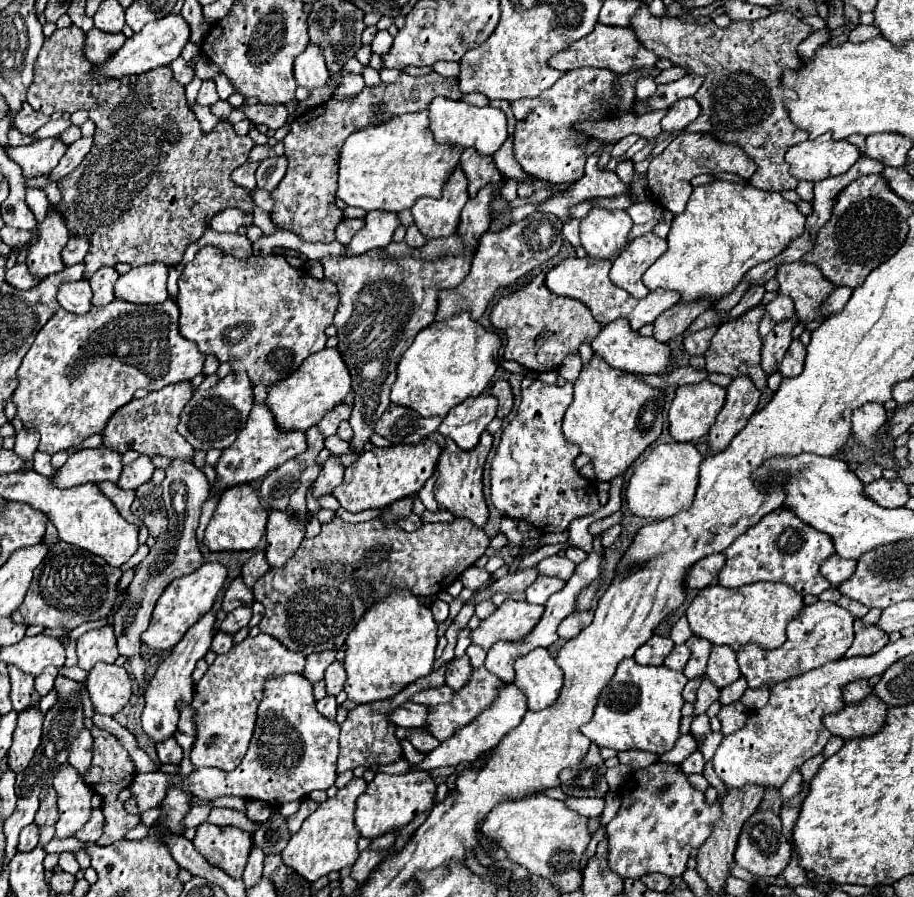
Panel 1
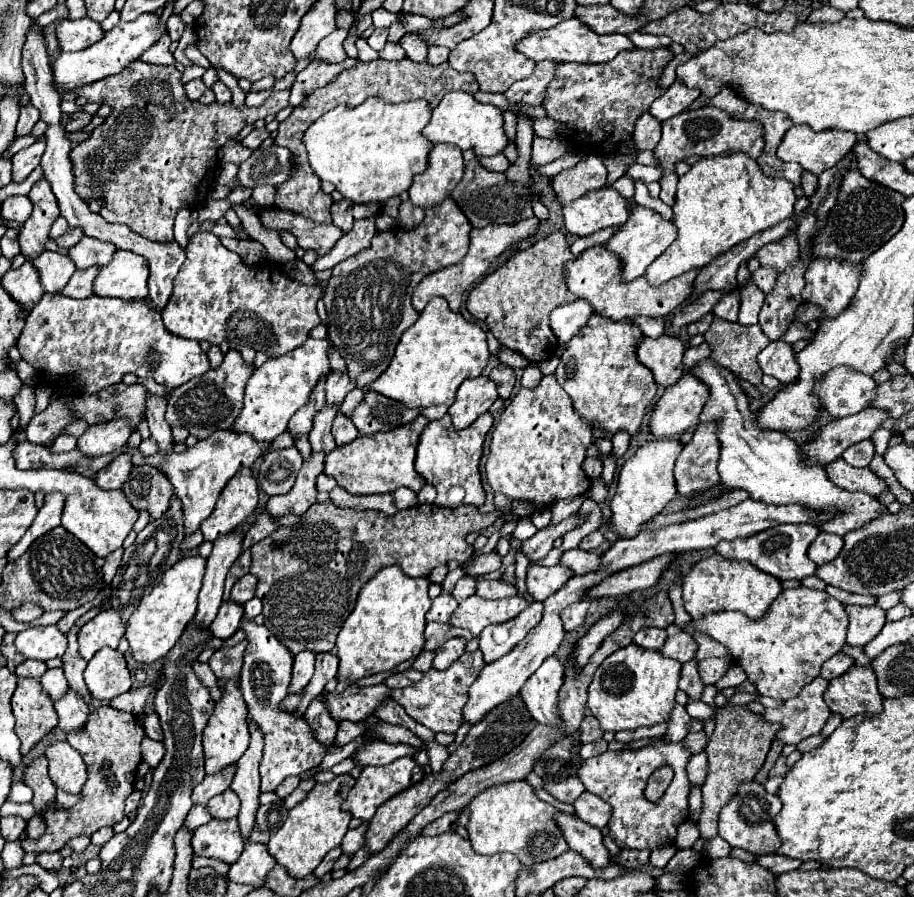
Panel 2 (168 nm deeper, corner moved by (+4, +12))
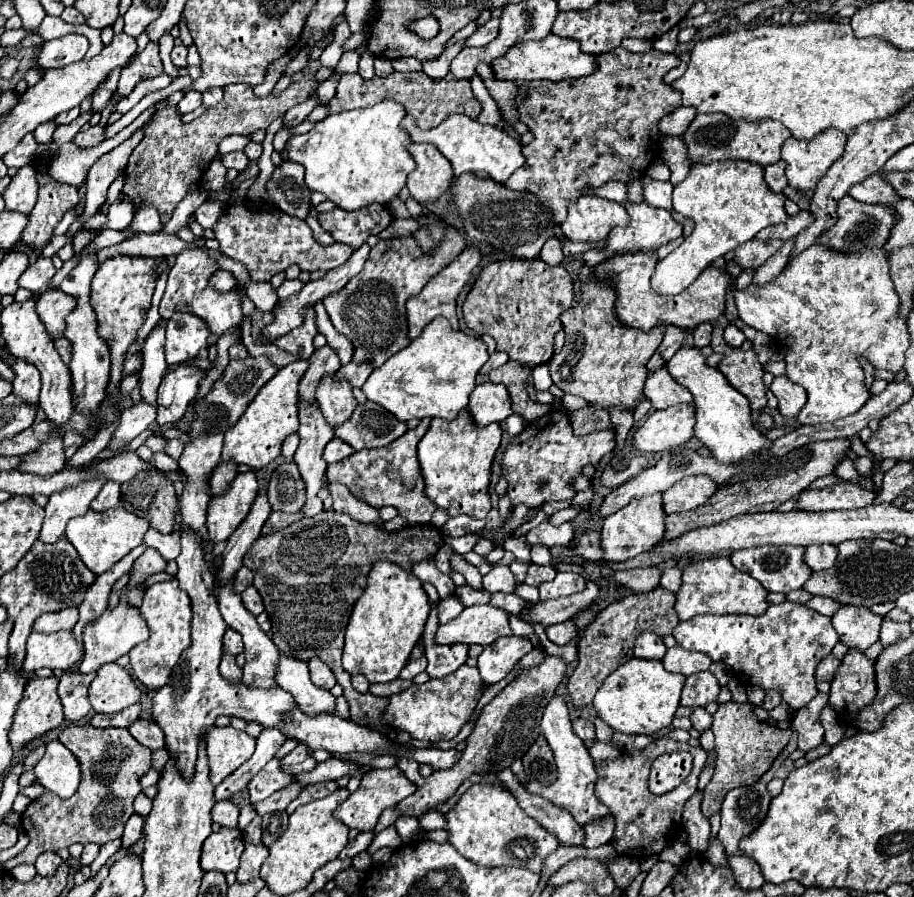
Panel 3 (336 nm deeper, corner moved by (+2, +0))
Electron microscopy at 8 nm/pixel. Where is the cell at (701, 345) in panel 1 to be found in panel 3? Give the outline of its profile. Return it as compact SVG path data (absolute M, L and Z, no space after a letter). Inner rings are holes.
M700 323L698 327L692 329L692 337L694 337L694 347L702 349L706 345L710 345L710 337L712 337L712 325L710 323Z

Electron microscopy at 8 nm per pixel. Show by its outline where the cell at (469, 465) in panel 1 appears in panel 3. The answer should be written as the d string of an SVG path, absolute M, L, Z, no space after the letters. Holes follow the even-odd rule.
M464 409L454 421L432 419L430 429L418 443L418 459L426 481L426 497L440 509L446 509L450 517L470 515L472 519L486 519L490 511L490 471L500 447L500 439L502 427L498 423L478 427L474 425L468 409Z

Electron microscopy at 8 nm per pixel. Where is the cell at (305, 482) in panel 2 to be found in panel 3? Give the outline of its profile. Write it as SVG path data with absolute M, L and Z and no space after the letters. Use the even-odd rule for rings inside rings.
M300 397L300 445L294 453L294 461L302 473L302 479L306 481L308 487L308 501L302 507L302 513L306 517L314 517L324 511L322 501L316 497L316 493L322 487L322 477L326 475L326 461L322 459L322 451L326 443L334 437L334 427L328 425L328 421L322 417L320 405L302 405Z

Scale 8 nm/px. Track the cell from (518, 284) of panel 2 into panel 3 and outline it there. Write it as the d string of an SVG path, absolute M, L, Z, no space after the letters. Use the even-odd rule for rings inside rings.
M504 259L496 263L488 263L478 273L472 289L466 293L466 299L462 303L462 317L468 329L472 329L476 335L490 335L496 341L496 351L508 353L510 359L528 365L538 367L550 361L554 353L554 335L562 329L560 327L560 315L562 311L570 309L572 305L572 279L566 273L564 267L550 267L542 259L536 261L524 261L524 259Z

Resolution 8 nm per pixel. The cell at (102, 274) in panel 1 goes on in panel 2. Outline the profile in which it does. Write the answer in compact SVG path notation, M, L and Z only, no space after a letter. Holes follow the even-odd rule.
M92 265L88 269L78 269L70 283L62 289L62 295L68 295L68 297L74 297L74 299L84 299L84 297L90 297L92 295L92 283L96 279L96 273L100 271L98 265Z

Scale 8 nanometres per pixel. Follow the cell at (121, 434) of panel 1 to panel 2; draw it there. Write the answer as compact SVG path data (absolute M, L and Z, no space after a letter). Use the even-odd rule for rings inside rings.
M118 383L94 395L74 397L70 405L76 409L76 415L90 425L114 421L114 417L128 417L128 425L132 425L132 431L138 431L138 423L146 417L146 399L148 389L144 385Z

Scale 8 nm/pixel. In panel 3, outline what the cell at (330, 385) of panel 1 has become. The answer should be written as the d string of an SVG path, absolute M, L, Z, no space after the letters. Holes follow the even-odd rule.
M300 359L286 367L282 367L266 387L260 389L260 393L254 397L254 401L248 405L244 415L238 419L236 425L226 429L224 433L224 449L222 449L222 461L234 461L238 465L248 465L254 471L266 467L270 461L274 461L280 455L282 441L298 431L298 383L304 371L308 369L308 361Z

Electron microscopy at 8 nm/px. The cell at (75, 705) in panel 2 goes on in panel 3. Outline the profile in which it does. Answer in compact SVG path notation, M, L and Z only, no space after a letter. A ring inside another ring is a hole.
M80 671L64 673L60 677L58 695L60 695L60 701L64 705L66 721L76 723L92 711L92 705L88 701L88 687L90 687L94 677L96 677L96 673L82 675Z

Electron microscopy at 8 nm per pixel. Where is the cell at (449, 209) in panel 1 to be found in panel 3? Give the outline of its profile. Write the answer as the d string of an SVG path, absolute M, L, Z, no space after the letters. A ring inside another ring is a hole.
M410 143L408 151L416 161L416 169L408 177L410 195L416 201L438 199L454 177L450 161L430 143Z

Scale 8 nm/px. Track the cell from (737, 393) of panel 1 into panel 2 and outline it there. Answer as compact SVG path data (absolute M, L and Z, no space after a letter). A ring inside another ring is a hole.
M704 421L696 427L696 433L690 443L684 445L682 453L676 459L674 477L678 483L680 495L690 495L696 491L706 491L718 477L718 457L720 443L716 437L716 421Z

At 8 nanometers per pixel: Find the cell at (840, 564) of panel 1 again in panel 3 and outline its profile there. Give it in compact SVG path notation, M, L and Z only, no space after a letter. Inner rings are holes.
M810 545L806 547L804 561L808 567L832 567L836 561L838 549L834 545Z

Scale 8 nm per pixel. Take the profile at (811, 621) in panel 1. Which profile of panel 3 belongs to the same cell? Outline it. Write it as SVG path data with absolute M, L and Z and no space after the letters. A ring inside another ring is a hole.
M780 603L780 605L770 605L766 613L752 617L752 615L694 615L688 621L682 621L674 629L674 639L678 641L680 647L688 651L702 651L712 657L712 661L724 663L730 667L746 685L758 685L766 691L770 689L780 689L782 691L782 701L788 703L794 711L802 709L810 699L818 695L816 681L814 681L814 669L816 665L830 655L832 647L838 643L838 633L832 627L832 619L826 615L820 615L806 605L798 603Z

